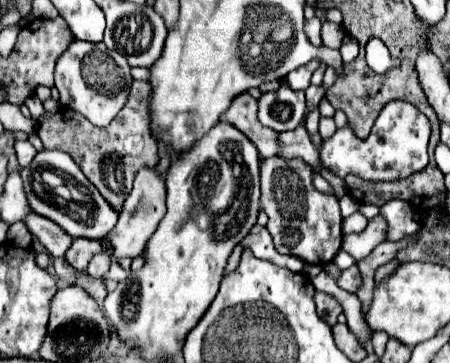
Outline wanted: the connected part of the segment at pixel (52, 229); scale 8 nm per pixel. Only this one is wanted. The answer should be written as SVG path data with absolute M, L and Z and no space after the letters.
M30 214L26 218L26 226L44 244L48 254L54 258L64 256L74 240L66 230L60 230L56 222L48 222L48 218L40 218L38 214Z

